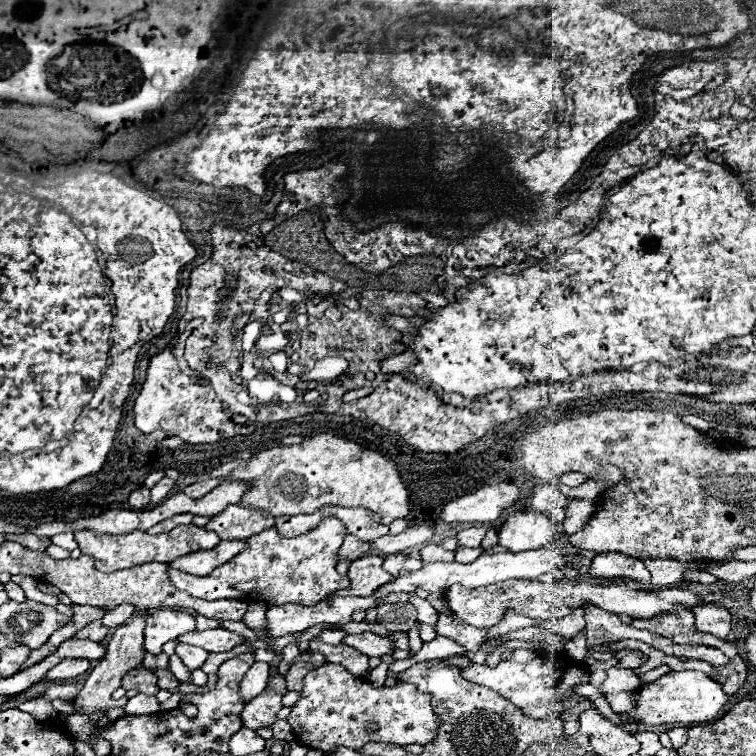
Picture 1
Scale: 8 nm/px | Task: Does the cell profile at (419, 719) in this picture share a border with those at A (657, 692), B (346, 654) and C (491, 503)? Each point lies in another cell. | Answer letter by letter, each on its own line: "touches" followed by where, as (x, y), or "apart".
A: apart
B: touches (345, 669)
C: apart

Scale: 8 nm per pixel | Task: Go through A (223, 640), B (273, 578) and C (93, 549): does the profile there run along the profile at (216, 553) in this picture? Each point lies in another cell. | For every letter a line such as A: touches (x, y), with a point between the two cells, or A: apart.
A: apart
B: touches (213, 570)
C: touches (193, 551)

